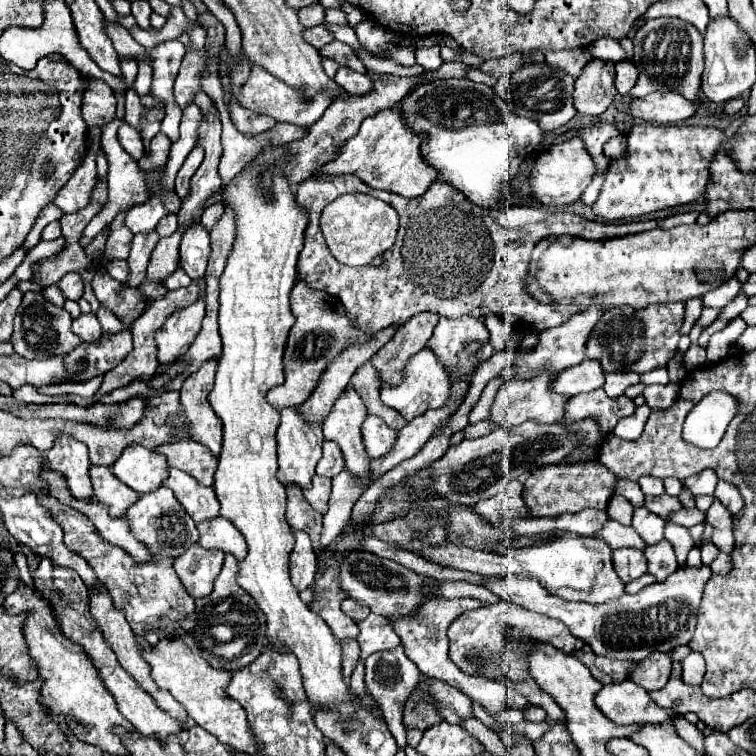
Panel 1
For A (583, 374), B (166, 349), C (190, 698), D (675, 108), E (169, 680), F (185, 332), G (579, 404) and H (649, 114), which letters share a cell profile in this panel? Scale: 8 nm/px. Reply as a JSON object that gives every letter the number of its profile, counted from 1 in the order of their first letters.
{"A":1,"B":2,"C":3,"D":4,"E":3,"F":2,"G":5,"H":4}

